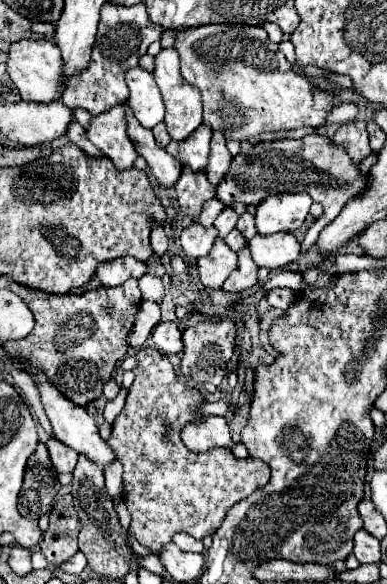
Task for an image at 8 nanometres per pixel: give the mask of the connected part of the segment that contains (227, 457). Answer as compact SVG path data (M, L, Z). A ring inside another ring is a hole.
M143 347L137 353L139 365L133 371L135 381L129 387L127 403L123 411L113 421L113 431L109 437L109 445L117 451L117 459L123 463L123 499L131 513L129 533L151 551L161 551L163 545L171 543L171 537L179 531L193 535L195 539L203 539L205 535L213 535L223 523L227 511L241 499L249 497L253 491L267 485L269 467L261 459L237 459L231 449L209 449L205 453L195 453L187 449L181 441L181 429L193 421L203 423L207 415L201 413L201 405L205 403L203 393L195 387L183 383L169 359L153 347Z

